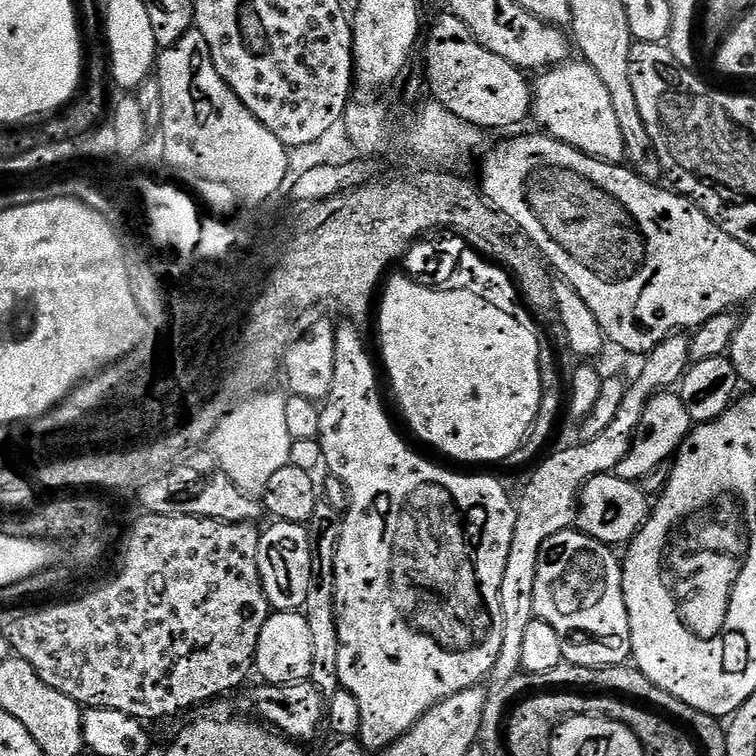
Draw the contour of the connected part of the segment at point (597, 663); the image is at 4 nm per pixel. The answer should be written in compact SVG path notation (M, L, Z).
M579 530L554 534L542 542L542 554L538 554L538 578L534 581L534 610L536 619L554 626L562 641L562 654L569 664L583 668L609 668L625 663L632 655L630 642L630 618L626 614L626 598L622 590L624 565L607 544L598 542Z

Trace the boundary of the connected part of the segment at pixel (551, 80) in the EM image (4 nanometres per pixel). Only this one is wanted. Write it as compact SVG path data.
M565 62L557 64L539 73L534 80L534 120L541 124L543 131L555 140L566 142L580 152L592 156L595 160L604 160L608 164L625 163L628 151L622 138L622 129L618 127L618 118L614 114L614 106L610 103L610 93L606 91L602 78L594 74L594 70L583 62Z

